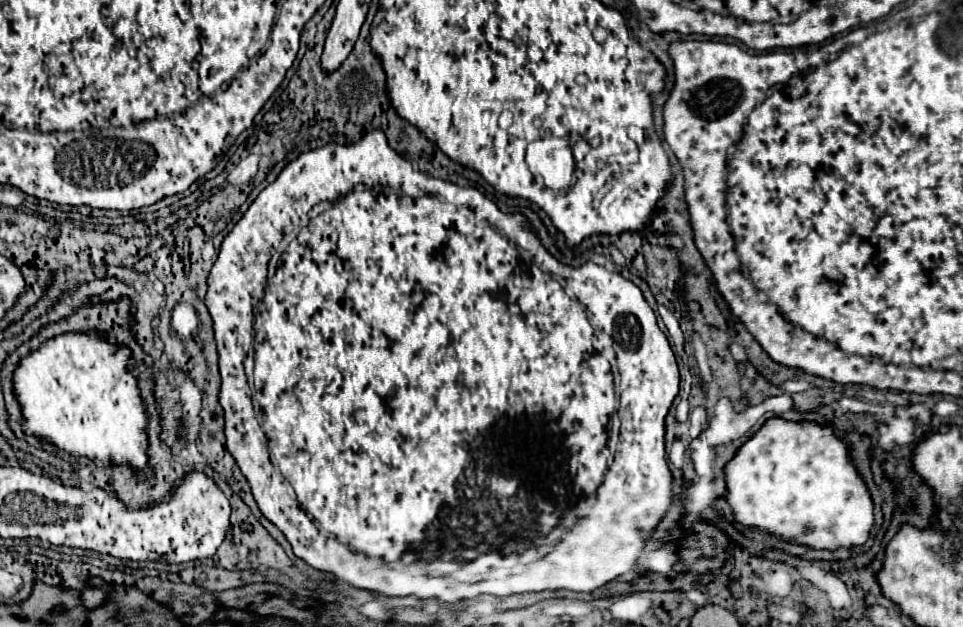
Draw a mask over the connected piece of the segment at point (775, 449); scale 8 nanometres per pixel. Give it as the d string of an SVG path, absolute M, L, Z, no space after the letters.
M771 417L767 419L753 437L749 437L733 455L731 461L727 461L725 465L725 487L727 487L727 503L733 511L733 517L739 525L743 527L751 527L751 529L761 529L769 535L775 535L777 539L783 539L787 543L795 543L795 545L807 545L811 549L839 549L839 547L861 547L865 545L865 541L869 539L869 533L873 529L875 517L873 517L873 499L869 495L869 489L863 481L863 477L859 475L859 471L855 469L851 457L849 457L849 447L845 445L845 441L835 437L835 431L829 423L821 425L817 421L787 421L781 417Z

